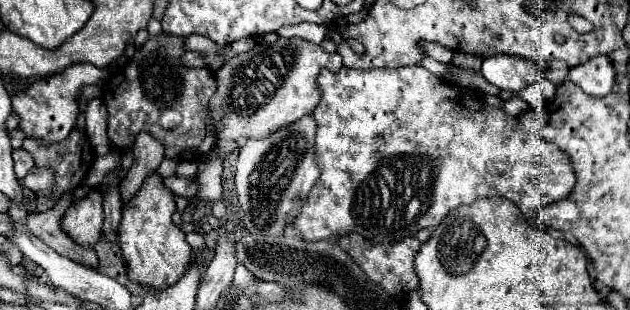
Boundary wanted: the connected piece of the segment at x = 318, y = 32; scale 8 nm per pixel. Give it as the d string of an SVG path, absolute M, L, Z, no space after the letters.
M293 24L293 26L283 26L275 34L279 38L301 38L313 44L321 44L325 40L327 26L325 24Z

